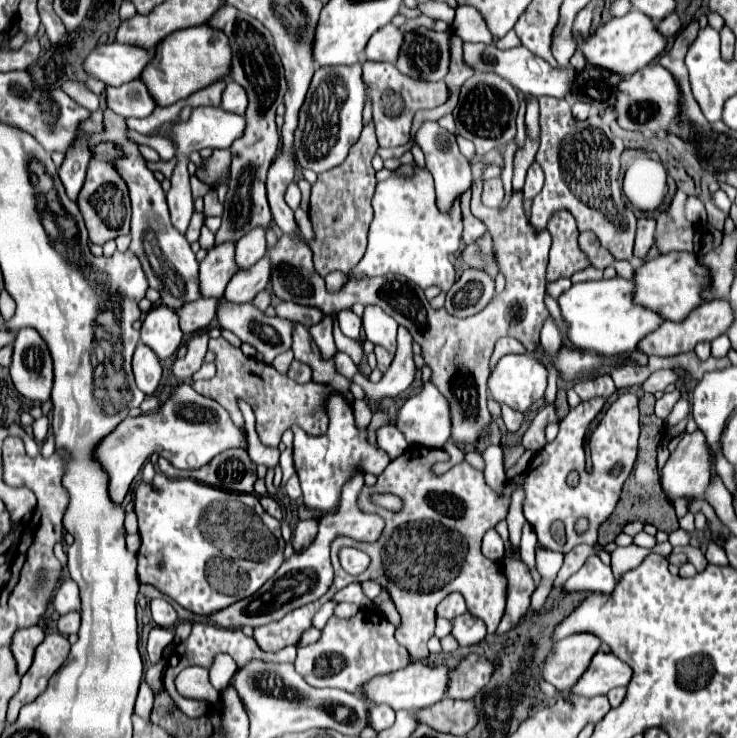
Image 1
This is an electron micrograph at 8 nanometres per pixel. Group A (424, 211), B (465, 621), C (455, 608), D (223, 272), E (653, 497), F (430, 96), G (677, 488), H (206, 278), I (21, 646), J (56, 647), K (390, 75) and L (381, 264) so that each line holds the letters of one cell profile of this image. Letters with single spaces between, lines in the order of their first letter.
A L
B
C
D H
E
F K
G
I
J

